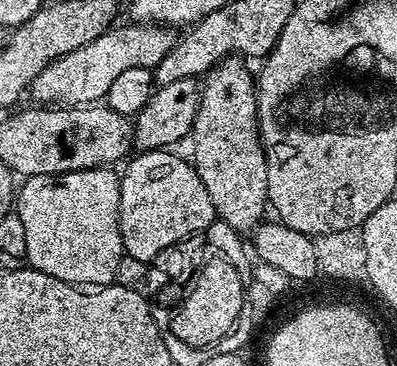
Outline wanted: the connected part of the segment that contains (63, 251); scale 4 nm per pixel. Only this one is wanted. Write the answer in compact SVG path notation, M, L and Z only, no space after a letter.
M110 167L25 178L16 189L16 211L24 223L25 264L69 285L111 284L123 257L118 226L119 174Z

